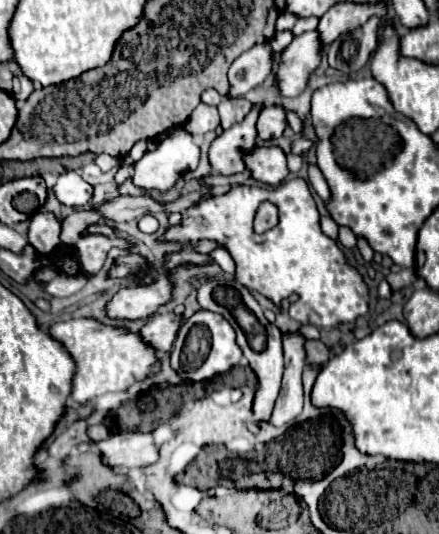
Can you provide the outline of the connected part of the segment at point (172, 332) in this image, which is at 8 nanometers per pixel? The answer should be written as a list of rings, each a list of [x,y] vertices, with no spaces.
[[[161,313],[161,315],[155,315],[139,331],[139,335],[143,335],[143,339],[147,339],[147,343],[151,343],[159,353],[165,353],[165,351],[171,351],[181,323],[183,323],[181,315]]]

